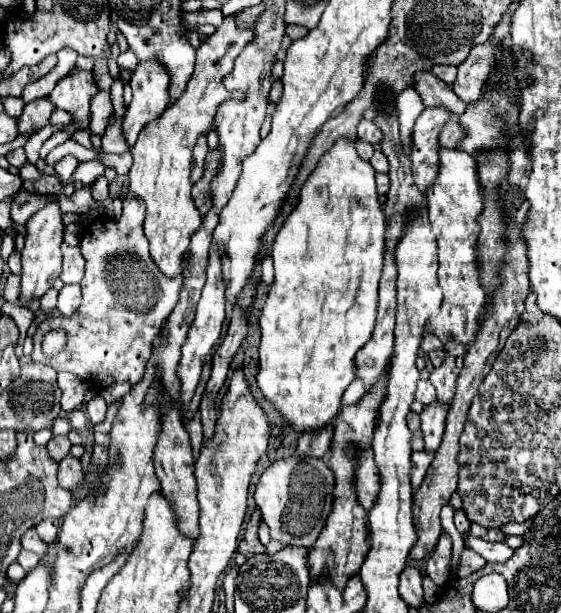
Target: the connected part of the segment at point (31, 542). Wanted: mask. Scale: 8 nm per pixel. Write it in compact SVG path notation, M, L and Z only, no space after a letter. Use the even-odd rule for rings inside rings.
M29 529L29 531L21 537L21 543L23 543L23 549L33 551L33 553L37 553L39 557L43 557L43 555L47 553L47 547L49 547L49 545L37 535L35 529Z

